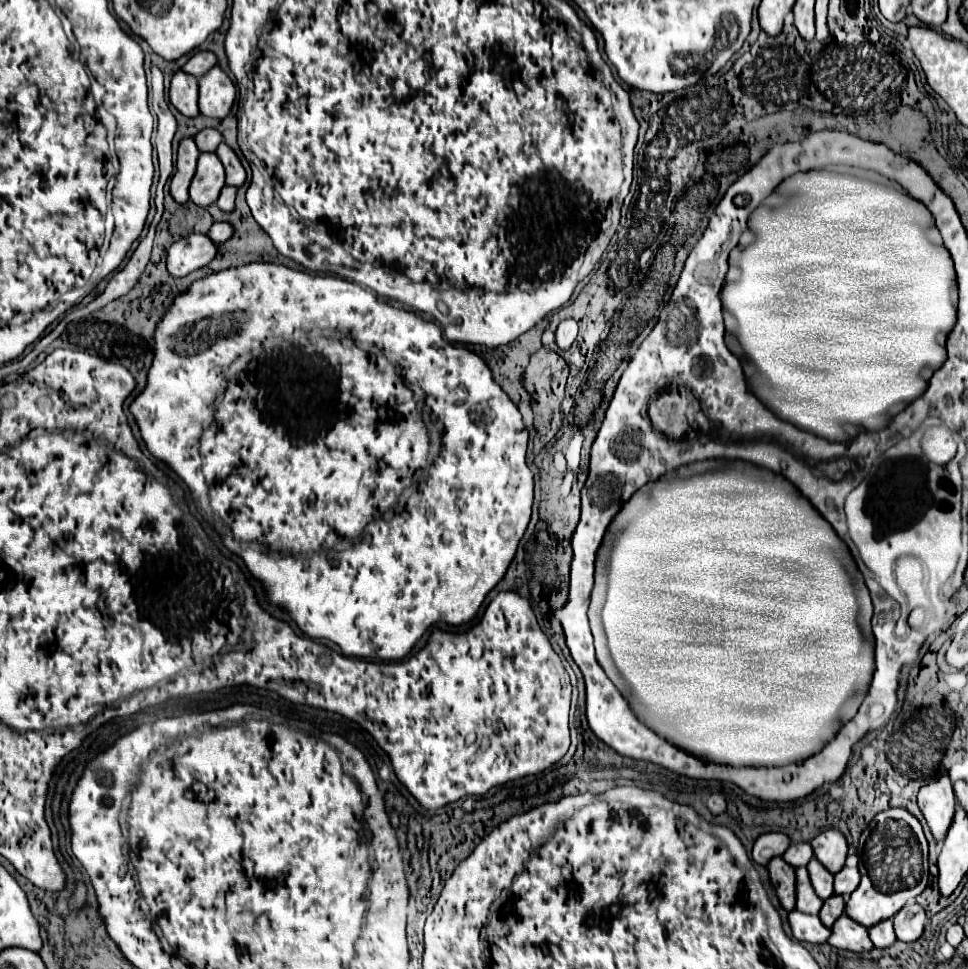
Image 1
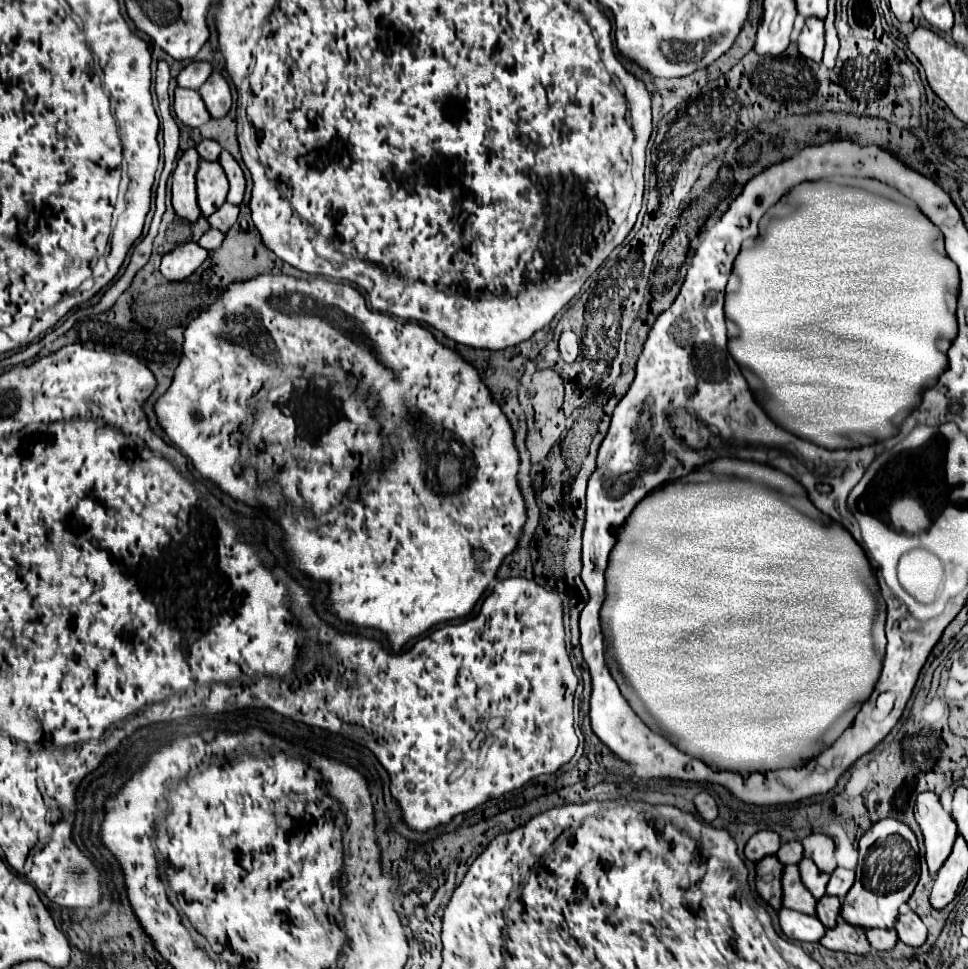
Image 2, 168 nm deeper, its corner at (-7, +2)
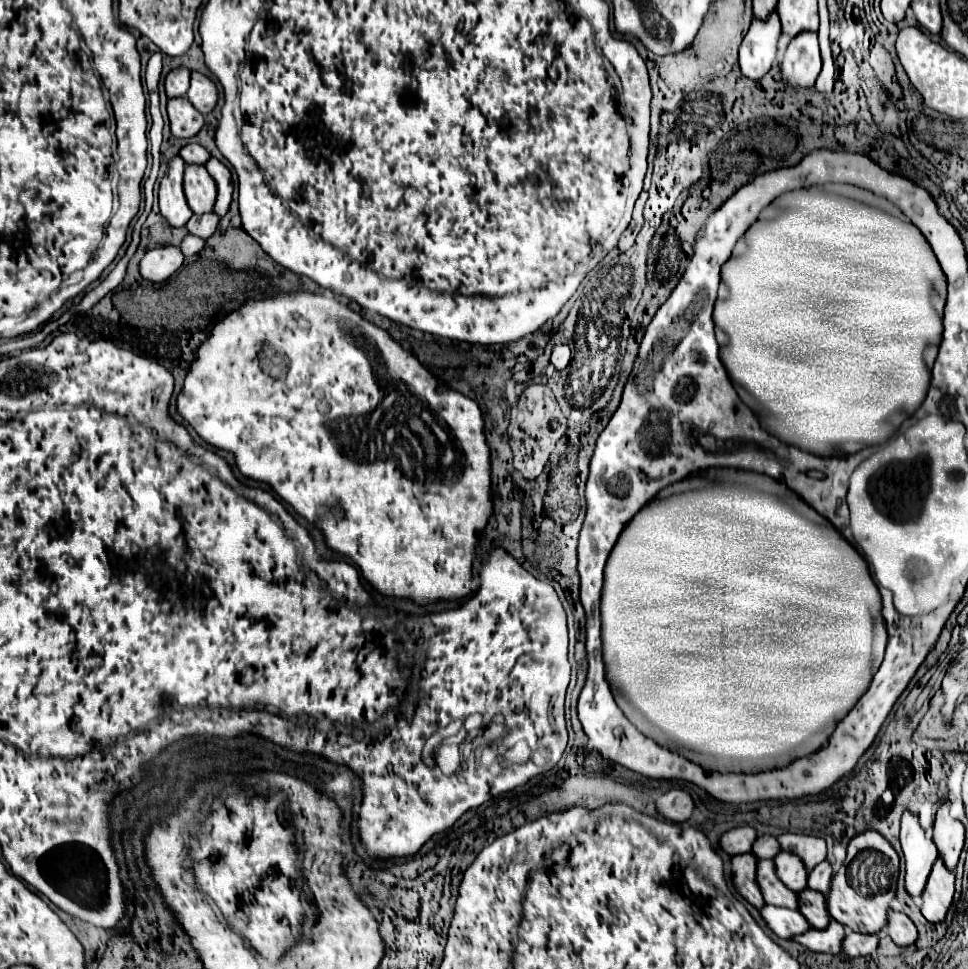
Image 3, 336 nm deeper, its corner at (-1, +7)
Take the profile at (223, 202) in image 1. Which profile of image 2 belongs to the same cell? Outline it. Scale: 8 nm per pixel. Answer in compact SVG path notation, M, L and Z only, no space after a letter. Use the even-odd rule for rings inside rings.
M226 202L220 210L216 210L216 212L214 212L212 216L208 216L206 220L208 220L210 228L220 230L220 232L228 232L230 226L234 226L238 214L240 214L240 208L238 208L238 206L232 206L232 204Z

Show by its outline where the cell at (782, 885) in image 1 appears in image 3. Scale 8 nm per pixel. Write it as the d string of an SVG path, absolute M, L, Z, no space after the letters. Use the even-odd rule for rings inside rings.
M754 853L732 857L732 881L738 893L756 909L762 909L766 903L756 881L756 867L758 867L758 857Z

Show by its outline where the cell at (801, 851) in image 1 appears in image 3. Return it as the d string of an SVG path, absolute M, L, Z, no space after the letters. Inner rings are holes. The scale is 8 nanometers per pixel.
M760 835L752 847L752 853L758 855L758 859L774 859L780 851L778 839L772 835Z

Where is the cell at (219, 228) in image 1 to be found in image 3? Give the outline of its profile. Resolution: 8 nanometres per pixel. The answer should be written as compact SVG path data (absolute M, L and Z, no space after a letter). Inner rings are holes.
M186 235L184 241L182 241L182 245L180 245L180 249L182 249L184 255L196 255L196 253L200 253L204 249L204 245L206 245L206 241L202 237Z

